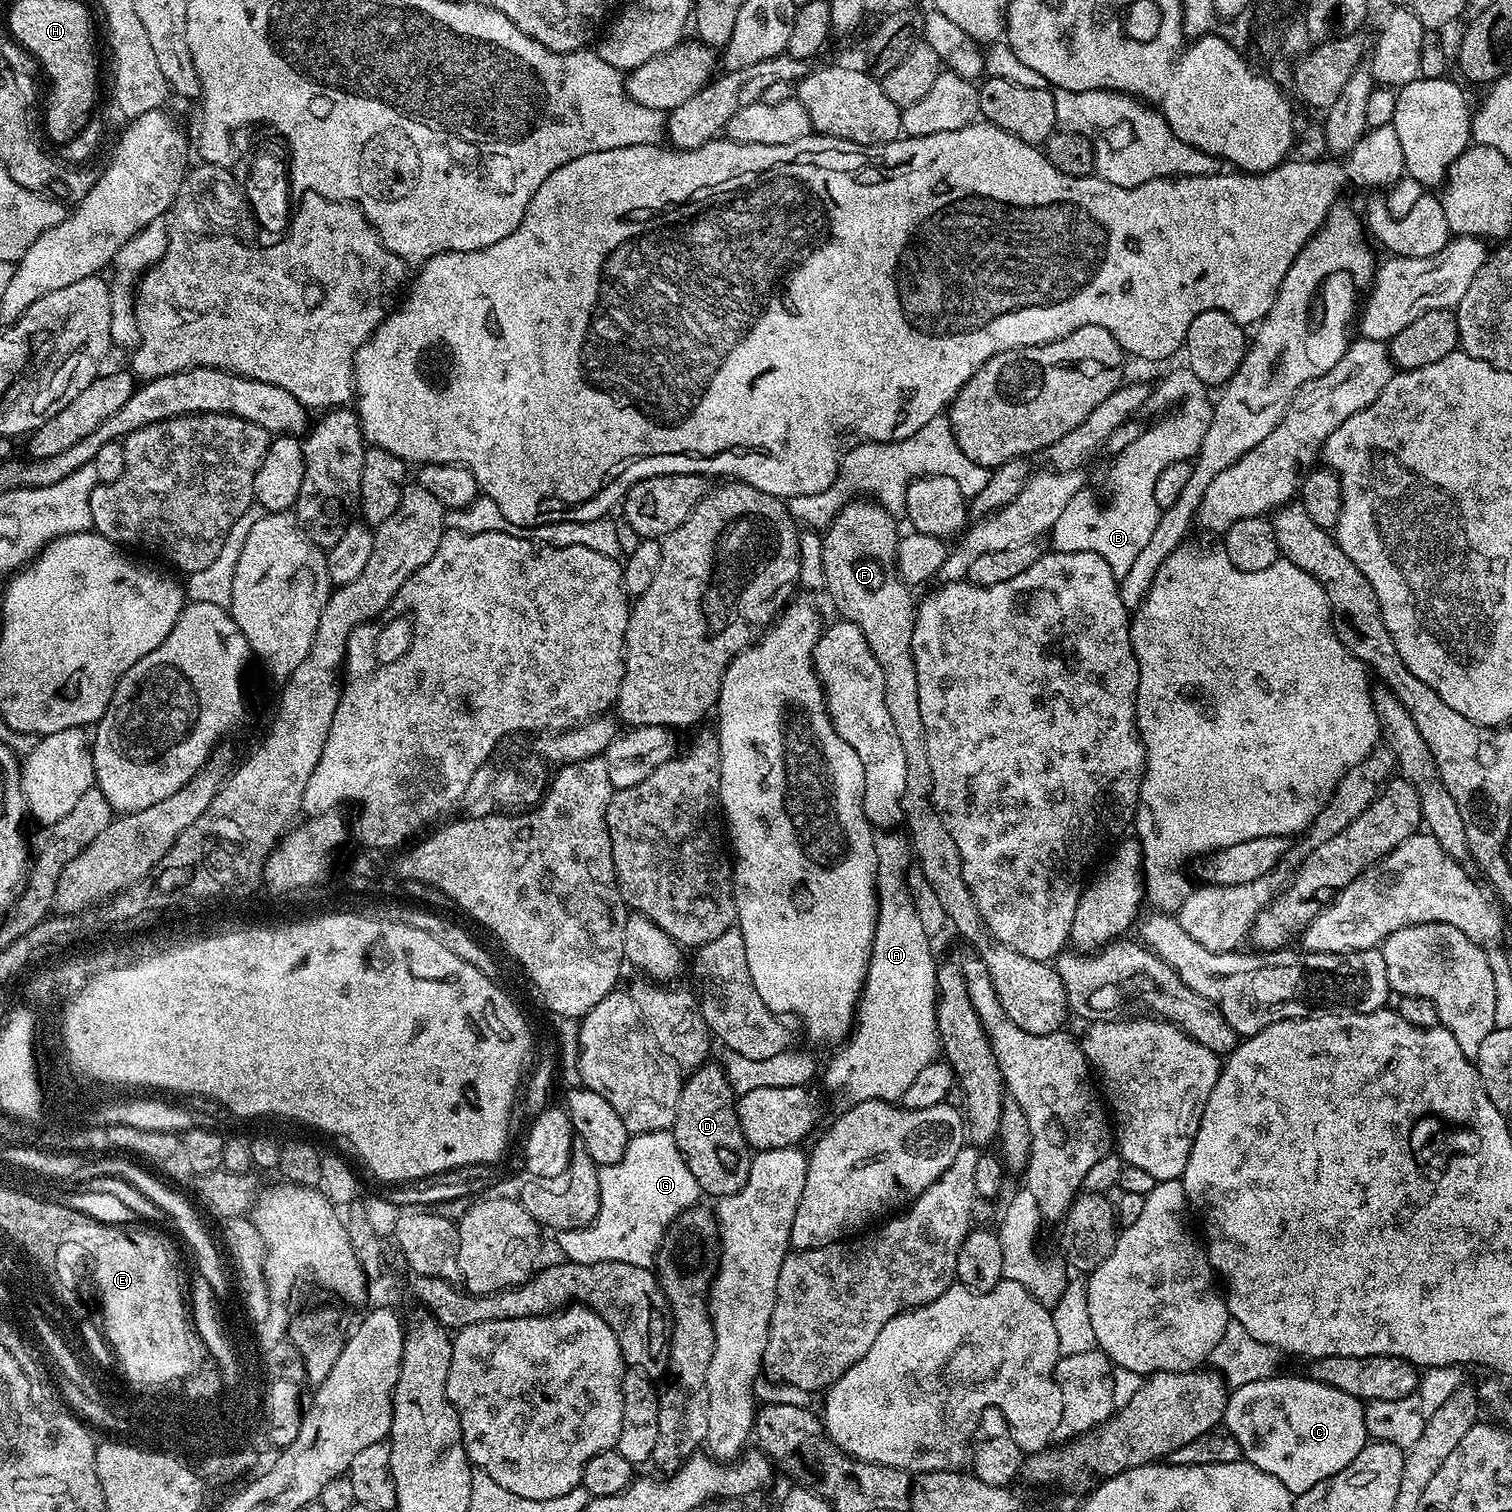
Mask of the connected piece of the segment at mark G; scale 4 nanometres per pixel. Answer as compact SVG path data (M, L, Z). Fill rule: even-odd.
M671 1131L637 1132L629 1139L622 1158L597 1169L599 1210L586 1227L559 1229L556 1242L576 1264L620 1261L647 1267L661 1251L664 1233L702 1193L690 1166L682 1158Z

